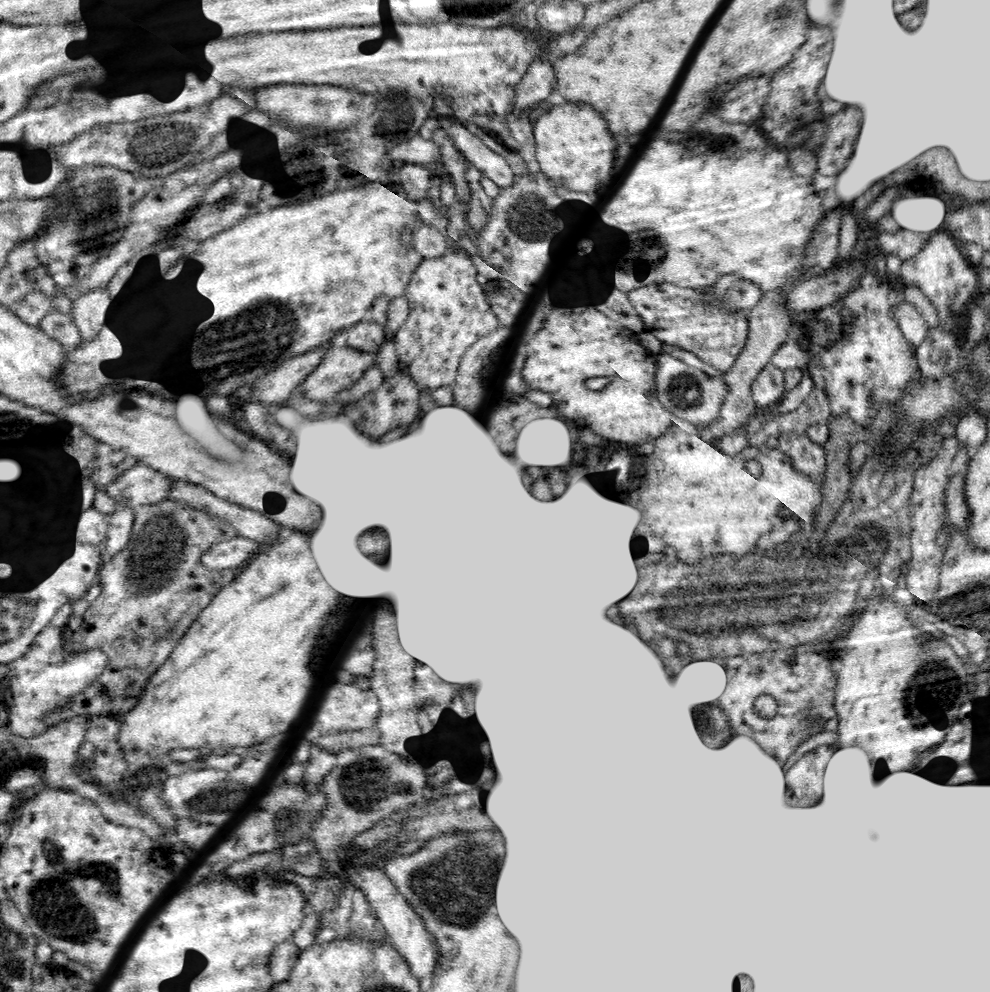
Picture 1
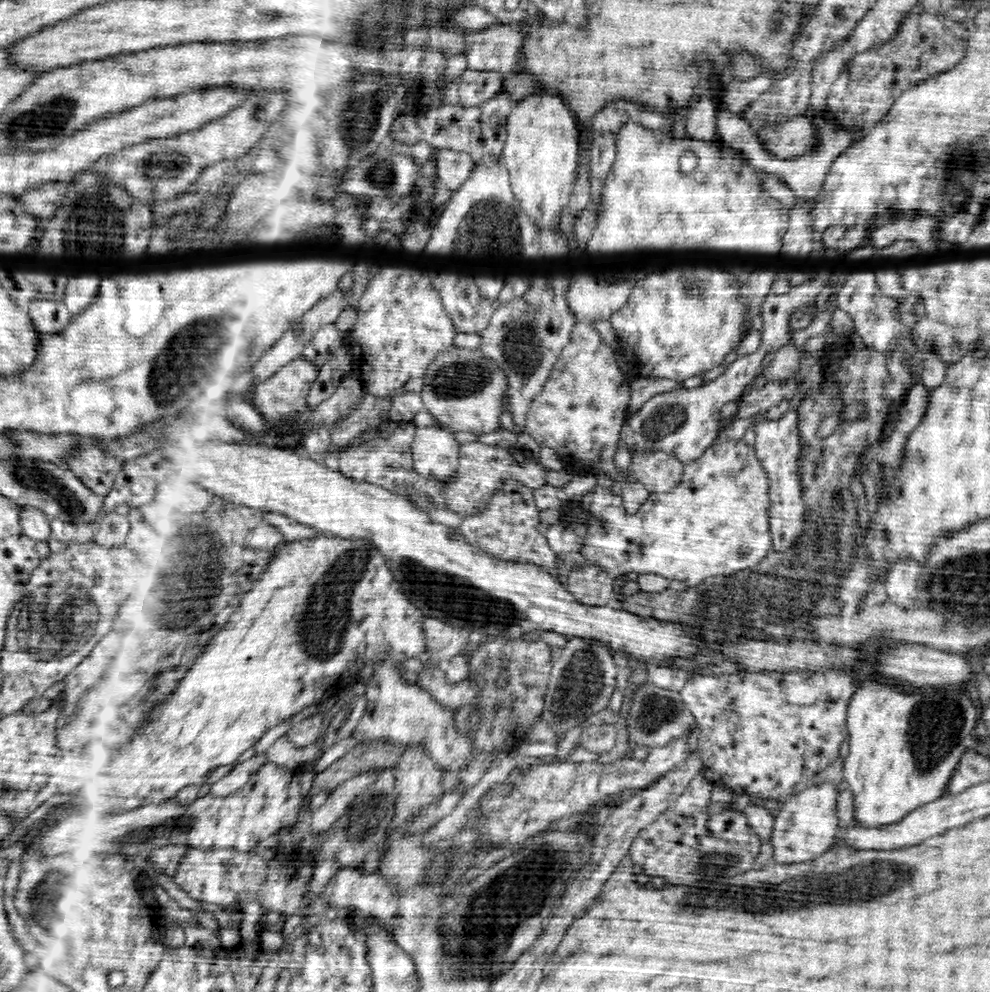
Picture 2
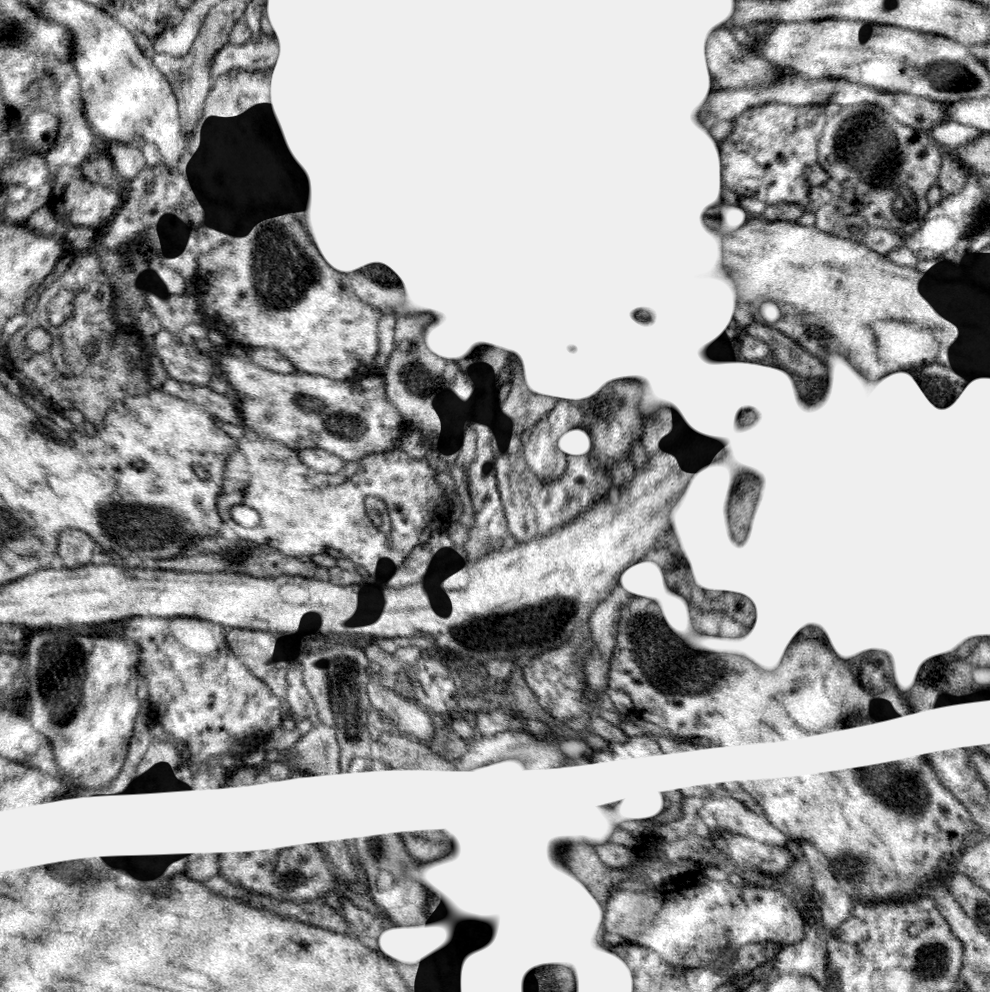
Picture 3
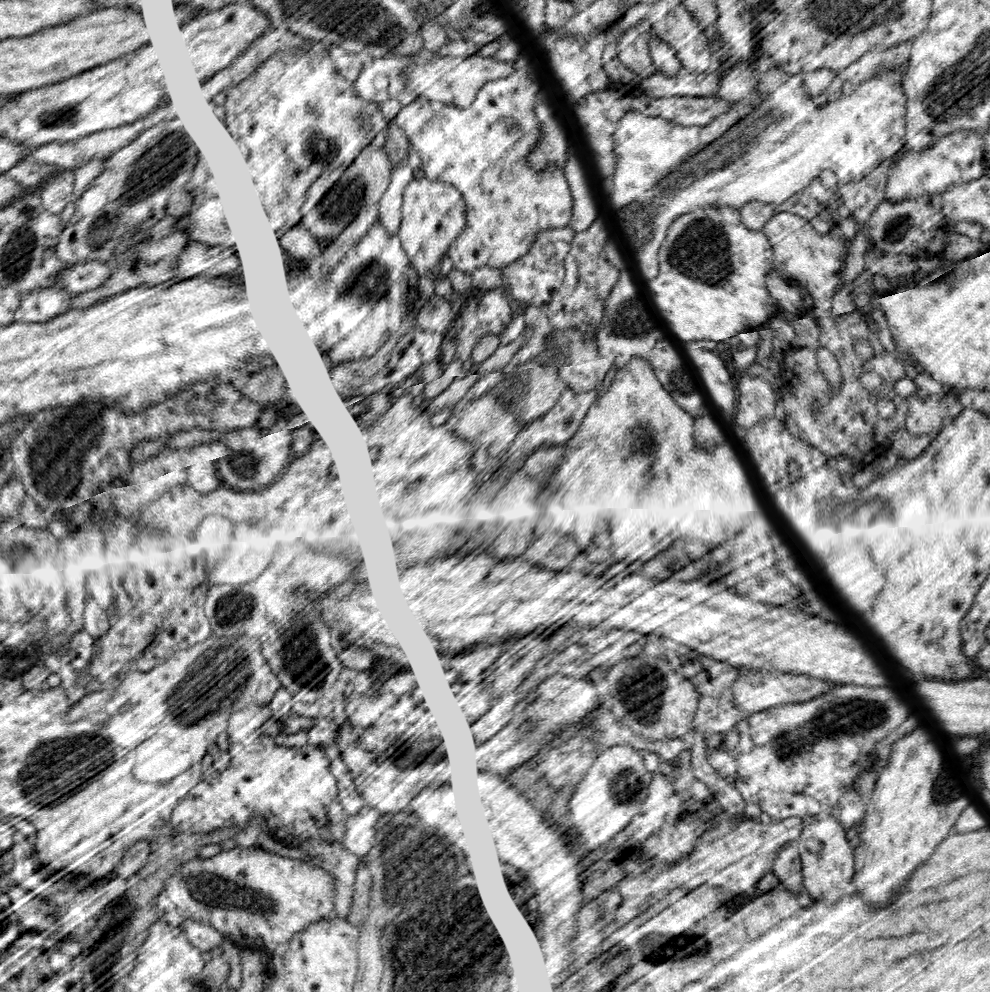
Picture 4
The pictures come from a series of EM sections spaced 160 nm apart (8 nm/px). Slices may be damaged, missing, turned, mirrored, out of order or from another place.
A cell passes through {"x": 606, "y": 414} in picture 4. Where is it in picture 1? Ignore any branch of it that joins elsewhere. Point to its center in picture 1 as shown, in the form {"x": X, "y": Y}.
{"x": 699, "y": 493}

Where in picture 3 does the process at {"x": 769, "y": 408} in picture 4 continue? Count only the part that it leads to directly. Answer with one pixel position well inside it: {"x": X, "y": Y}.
{"x": 214, "y": 403}

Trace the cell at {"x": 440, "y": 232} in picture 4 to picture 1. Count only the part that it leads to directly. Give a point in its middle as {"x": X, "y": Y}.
{"x": 428, "y": 242}

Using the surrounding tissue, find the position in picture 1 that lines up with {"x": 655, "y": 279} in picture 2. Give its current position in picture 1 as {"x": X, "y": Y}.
{"x": 665, "y": 281}

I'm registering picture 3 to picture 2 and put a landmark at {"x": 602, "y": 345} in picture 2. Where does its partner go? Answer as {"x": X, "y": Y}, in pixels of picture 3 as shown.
{"x": 395, "y": 334}

